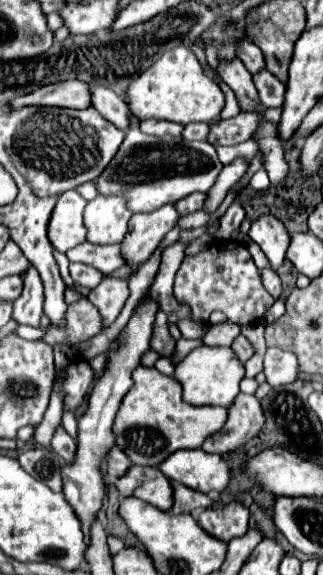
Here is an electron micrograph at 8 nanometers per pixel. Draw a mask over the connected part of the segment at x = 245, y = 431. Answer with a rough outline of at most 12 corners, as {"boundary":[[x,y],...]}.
{"boundary":[[240,393],[220,433],[202,449],[220,455],[256,437],[264,411],[254,395]]}

